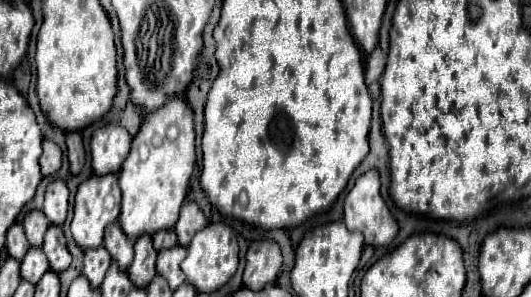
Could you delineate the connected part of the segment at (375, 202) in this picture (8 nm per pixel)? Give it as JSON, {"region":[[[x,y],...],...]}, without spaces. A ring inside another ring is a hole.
{"region":[[[368,170],[364,172],[354,188],[346,194],[344,198],[344,224],[350,230],[360,230],[366,238],[366,244],[370,246],[388,246],[396,234],[398,234],[398,224],[394,220],[394,216],[390,214],[390,208],[386,206],[386,202],[380,196],[380,176],[378,170]]]}

